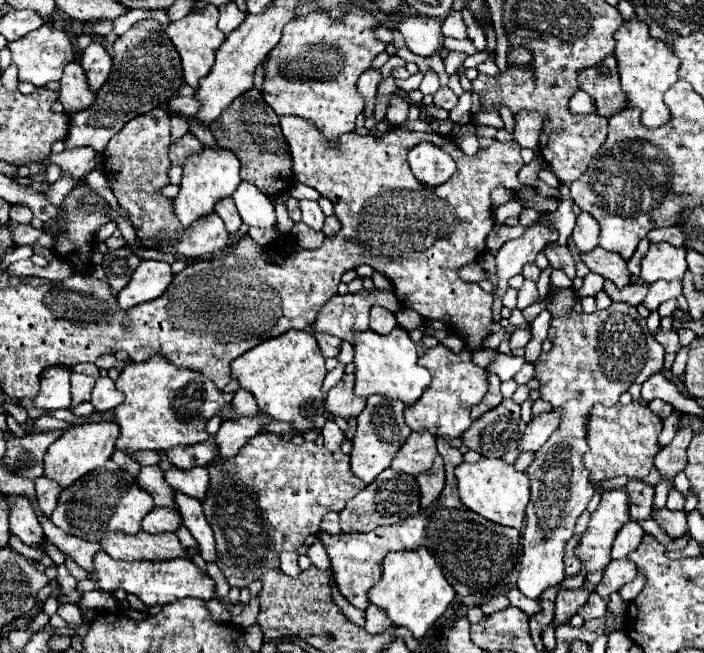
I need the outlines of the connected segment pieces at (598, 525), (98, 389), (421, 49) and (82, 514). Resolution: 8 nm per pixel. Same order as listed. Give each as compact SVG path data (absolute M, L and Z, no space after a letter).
M614 488L602 492L598 508L590 516L586 534L578 544L578 556L588 572L604 570L610 562L610 548L618 530L630 520L626 488Z
M98 378L92 390L92 400L94 408L98 412L106 412L106 410L114 410L116 406L122 404L122 394L116 390L114 380L112 378Z
M406 16L398 24L398 30L406 38L406 46L416 56L434 56L440 48L442 24L438 18L428 16Z
M110 460L106 466L86 474L82 480L76 480L76 484L62 490L58 496L58 506L50 518L58 528L72 536L98 542L108 532L138 534L144 516L152 508L154 500L138 486L138 480L128 472L122 472L122 468Z

